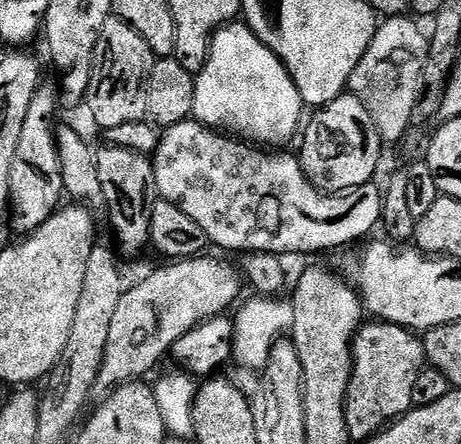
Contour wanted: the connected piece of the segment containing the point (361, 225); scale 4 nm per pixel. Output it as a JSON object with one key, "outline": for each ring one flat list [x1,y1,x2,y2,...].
{"outline":[[189,118,184,123,178,123,172,127,166,128,159,136,159,143,151,159,153,165,153,177,155,178,155,190,158,198,169,201,173,205,177,205,177,209,181,209,189,217,193,217,193,221,197,221,197,225,201,225,201,229,205,229,208,240,212,244,215,243,219,247,224,247,227,251,243,251,242,253,262,253,264,255,278,255,286,257,286,255,315,255,318,251,335,251,338,247,347,247,350,243,355,243,358,239,366,240,371,230,378,228,383,221,383,197,385,194,382,186,378,187,378,182,372,181,354,187,351,191,342,193,328,193,326,191,318,191,316,187,309,181,309,177,303,171,302,165,299,164,298,158,294,154,279,155,283,153,272,153,270,150,264,149,259,145,252,145,250,142,244,141,238,137,232,137,227,133,220,133,216,128,206,127,205,124]]}

